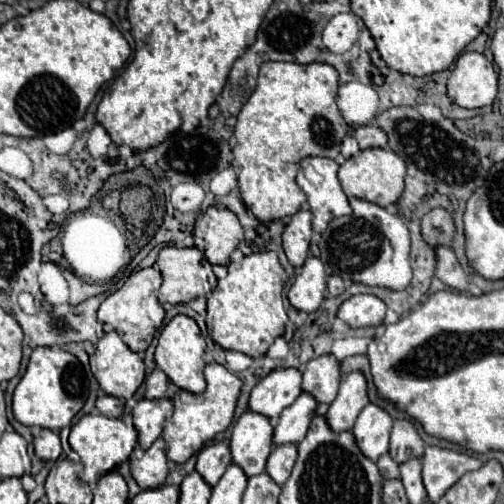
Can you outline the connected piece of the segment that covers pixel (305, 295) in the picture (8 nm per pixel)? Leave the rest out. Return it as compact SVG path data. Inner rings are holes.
M310 255L296 275L294 285L288 291L288 301L294 309L312 313L320 307L326 291L326 271L318 257Z

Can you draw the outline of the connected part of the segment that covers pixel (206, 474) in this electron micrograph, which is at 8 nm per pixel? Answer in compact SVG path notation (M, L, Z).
M212 443L208 447L204 447L198 453L196 459L196 471L202 475L202 479L214 487L218 483L218 479L224 475L226 467L232 463L232 455L230 455L230 447L226 443Z

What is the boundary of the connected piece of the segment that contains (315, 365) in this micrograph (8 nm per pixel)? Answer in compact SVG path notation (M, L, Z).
M324 355L306 363L302 373L302 391L314 395L316 403L332 403L340 387L340 363Z

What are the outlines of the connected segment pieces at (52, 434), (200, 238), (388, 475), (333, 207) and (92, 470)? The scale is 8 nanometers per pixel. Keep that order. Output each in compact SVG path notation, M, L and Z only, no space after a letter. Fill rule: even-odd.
M32 427L32 435L35 454L42 461L56 461L60 457L62 447L60 447L60 437L56 431Z
M208 207L196 219L194 245L212 265L228 265L230 253L240 243L240 221L224 207Z
M386 453L378 459L378 469L380 469L380 475L388 481L388 479L400 479L400 471L398 471L398 463Z
M306 157L300 163L296 181L306 195L316 233L322 233L332 219L352 213L338 181L338 167L334 159L326 157Z
M92 413L84 415L76 425L72 425L68 442L82 459L82 465L84 465L82 481L86 481L90 487L94 487L102 475L106 475L108 471L112 471L114 467L118 467L120 463L124 463L130 457L130 453L138 441L136 429L134 426L130 426L133 426L130 414L124 415L121 419L112 419L112 417L104 417L104 415L92 415Z

